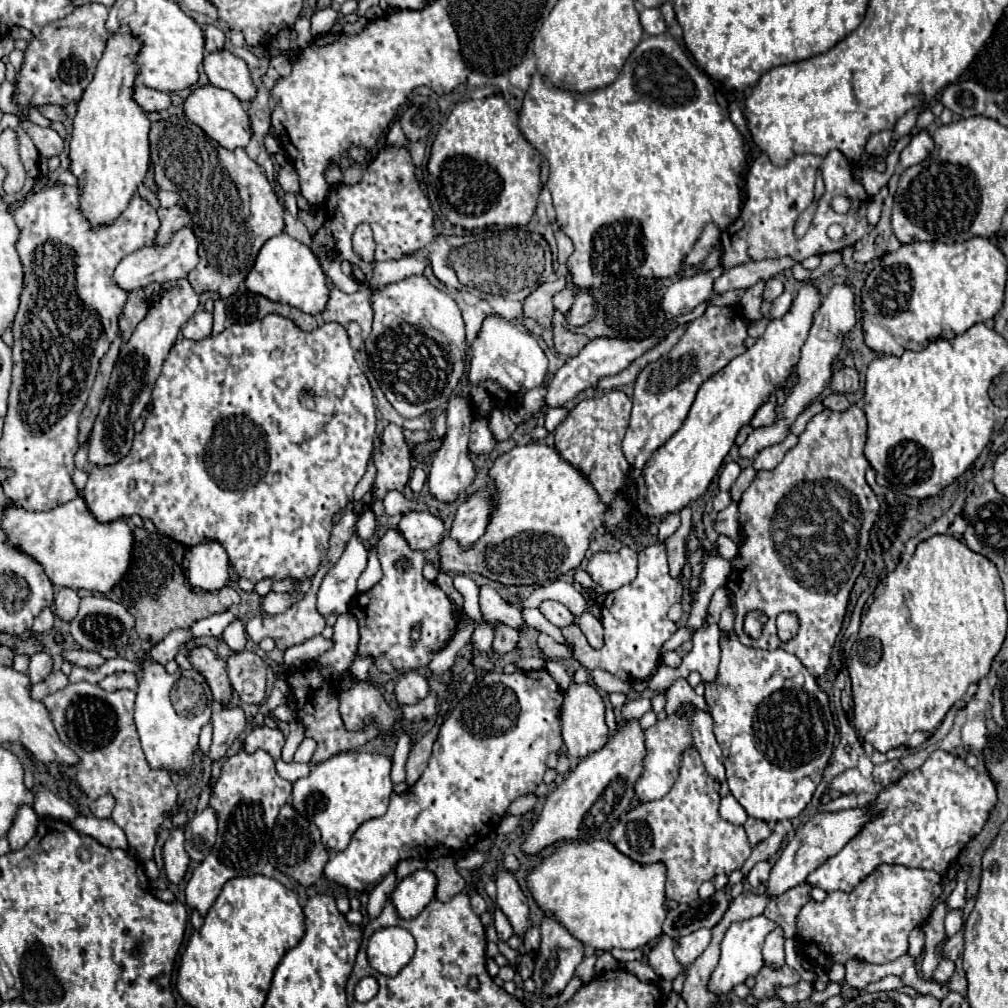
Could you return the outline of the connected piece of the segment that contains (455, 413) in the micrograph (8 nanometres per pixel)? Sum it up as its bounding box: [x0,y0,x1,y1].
[427,396,475,502]

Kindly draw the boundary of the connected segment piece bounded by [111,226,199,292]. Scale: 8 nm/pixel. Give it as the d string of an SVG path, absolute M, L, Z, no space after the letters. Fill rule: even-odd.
M187 226L183 230L179 230L173 240L159 248L159 246L147 246L147 248L141 248L133 254L129 254L127 258L123 258L119 262L119 266L113 270L113 282L123 288L123 290L135 290L135 288L143 288L147 286L149 282L169 282L169 280L179 280L179 278L185 278L195 266L197 266L197 238L193 234L193 230Z

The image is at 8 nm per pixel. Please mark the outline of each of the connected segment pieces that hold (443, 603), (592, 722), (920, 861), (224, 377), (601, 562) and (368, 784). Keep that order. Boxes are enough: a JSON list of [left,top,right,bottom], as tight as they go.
[[349,530,461,672],[561,684,609,758],[805,750,997,892],[83,314,375,584],[585,546,637,592],[291,752,393,852]]

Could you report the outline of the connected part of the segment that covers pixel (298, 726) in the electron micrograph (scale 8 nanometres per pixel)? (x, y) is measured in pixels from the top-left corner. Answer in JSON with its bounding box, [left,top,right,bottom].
[281,720,305,762]

